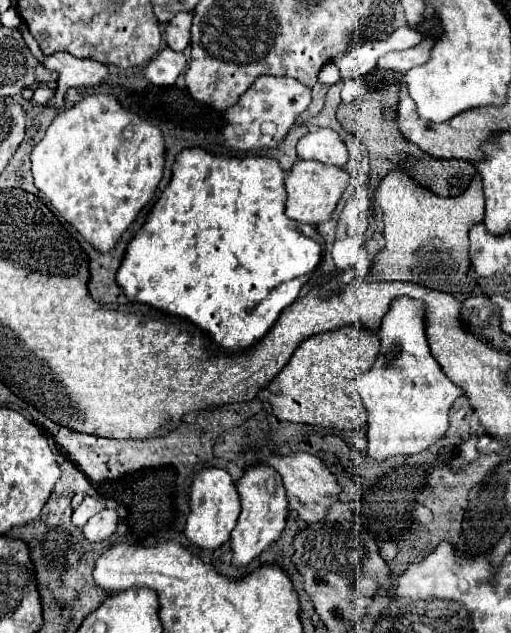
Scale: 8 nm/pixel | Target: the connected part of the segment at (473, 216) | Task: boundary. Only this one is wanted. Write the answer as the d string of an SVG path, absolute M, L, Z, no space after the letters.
M390 171L376 189L382 209L386 247L374 257L366 281L414 281L446 293L468 293L468 285L458 285L470 273L468 231L484 219L482 177L476 173L462 195L438 197L418 185L404 171Z

